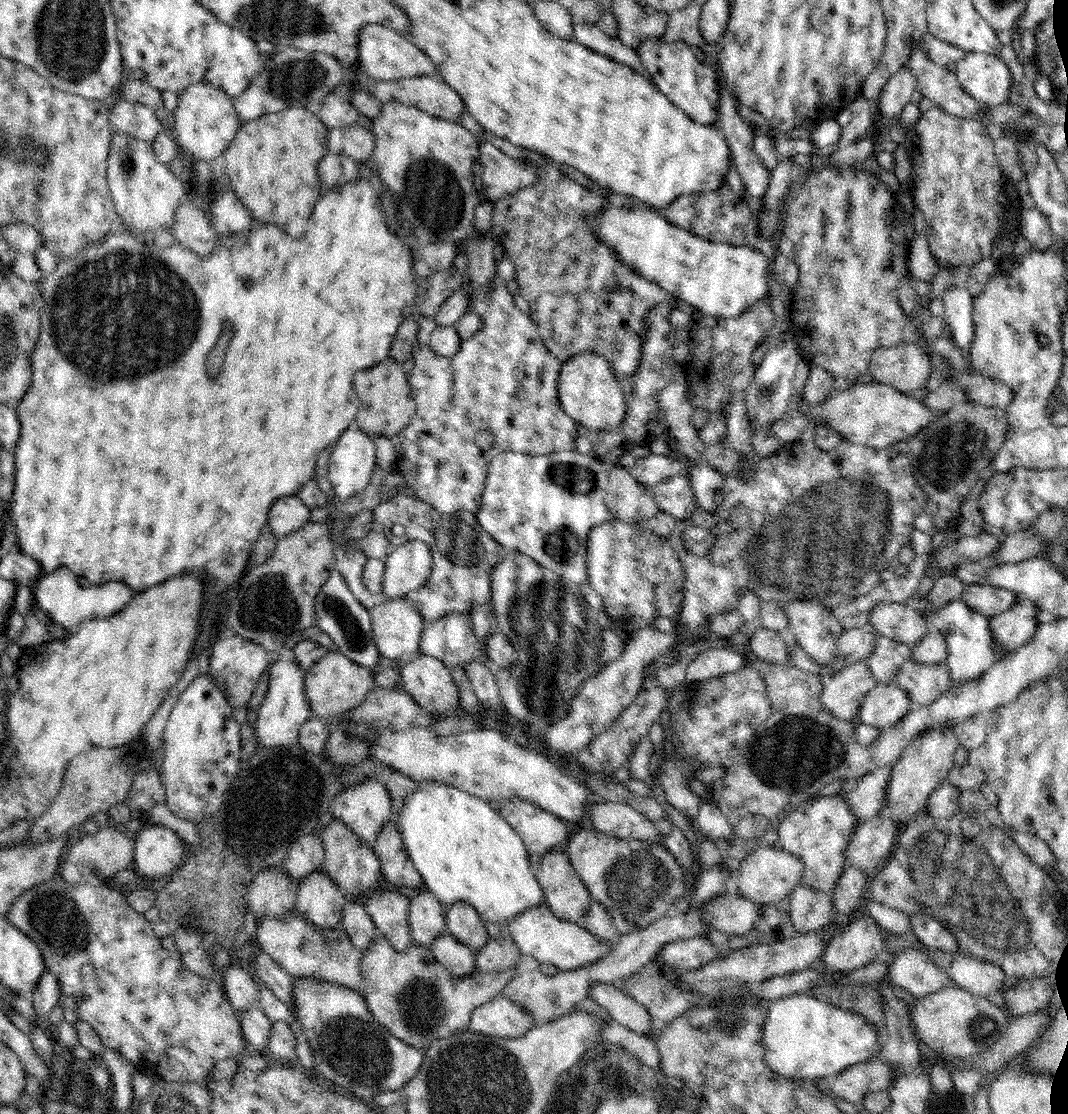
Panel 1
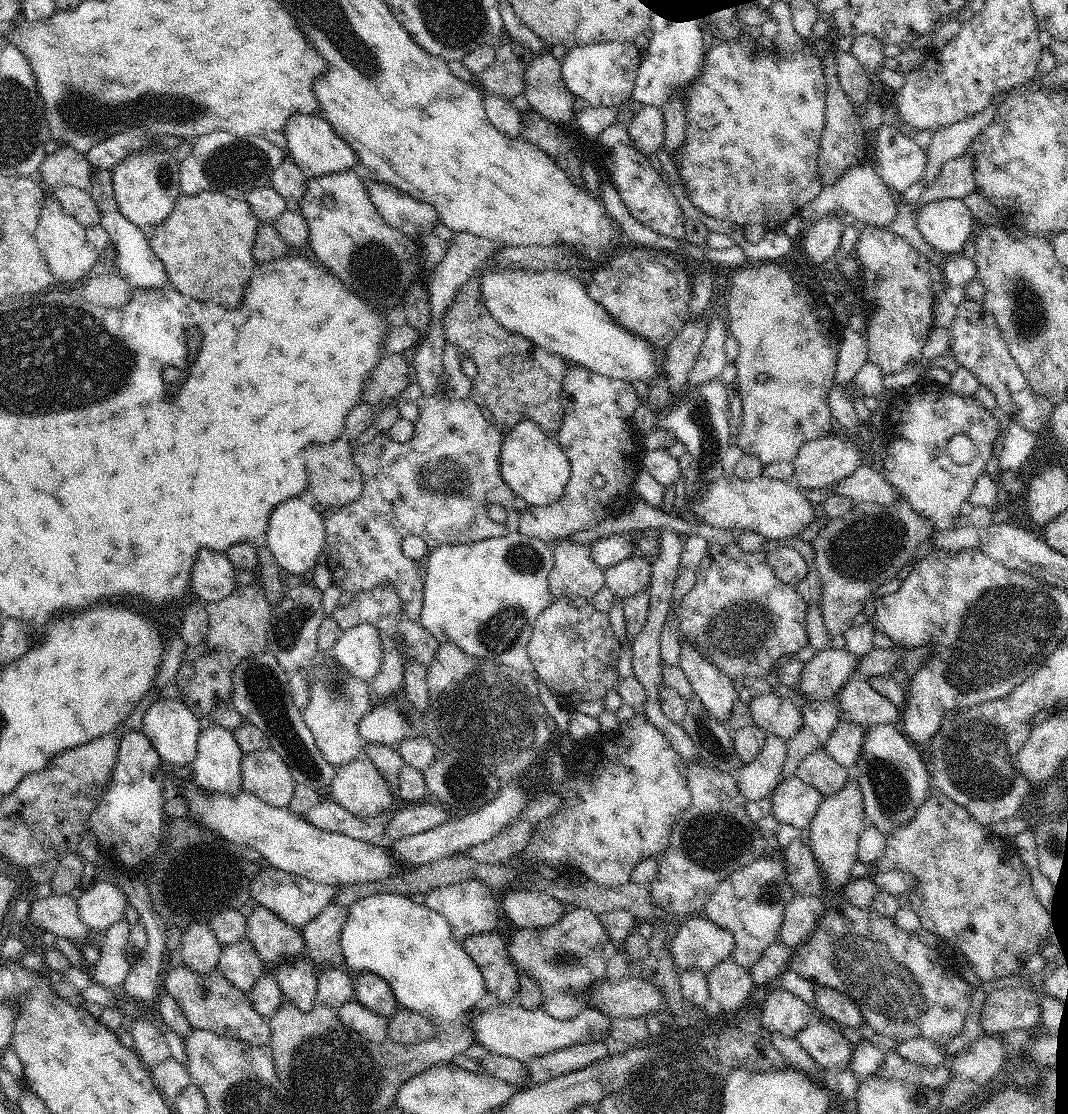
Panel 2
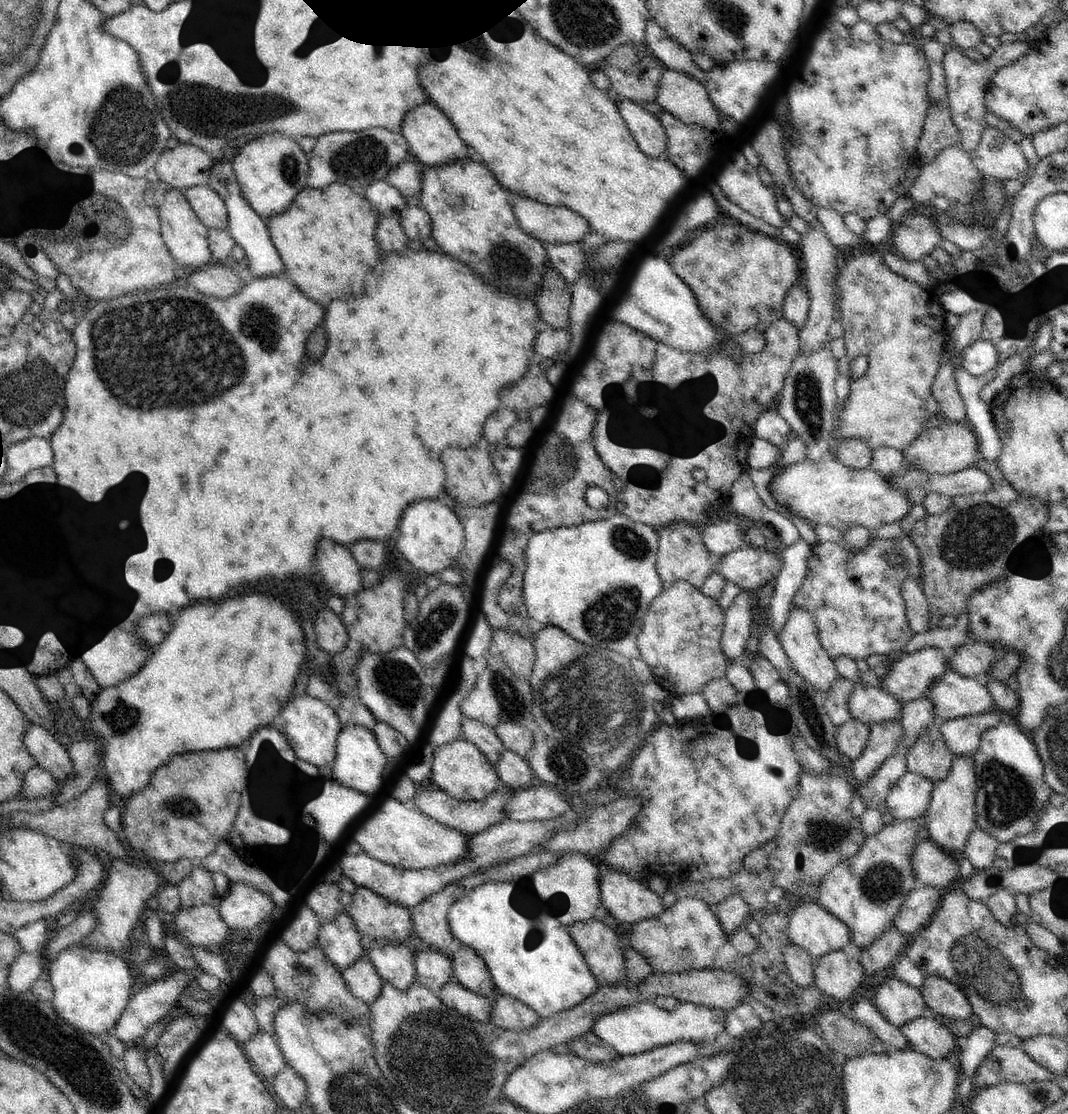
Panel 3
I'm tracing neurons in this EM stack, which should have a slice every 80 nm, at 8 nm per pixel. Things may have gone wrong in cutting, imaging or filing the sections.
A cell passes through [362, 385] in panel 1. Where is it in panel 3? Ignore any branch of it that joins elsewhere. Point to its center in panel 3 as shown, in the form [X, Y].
[473, 480]

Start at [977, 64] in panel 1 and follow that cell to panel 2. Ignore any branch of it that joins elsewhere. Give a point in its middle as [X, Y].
[946, 224]

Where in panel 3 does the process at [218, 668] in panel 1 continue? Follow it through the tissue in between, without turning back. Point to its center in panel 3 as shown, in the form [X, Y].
[311, 725]

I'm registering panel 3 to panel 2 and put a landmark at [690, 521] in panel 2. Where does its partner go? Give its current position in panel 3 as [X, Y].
[796, 512]

